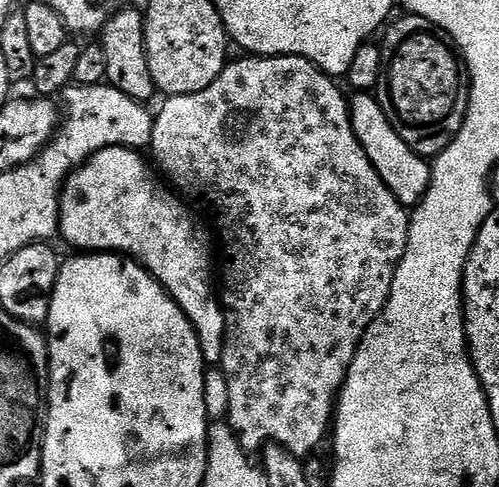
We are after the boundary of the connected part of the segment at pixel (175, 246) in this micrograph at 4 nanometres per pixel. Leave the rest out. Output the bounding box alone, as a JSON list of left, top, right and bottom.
[60,147,225,366]

